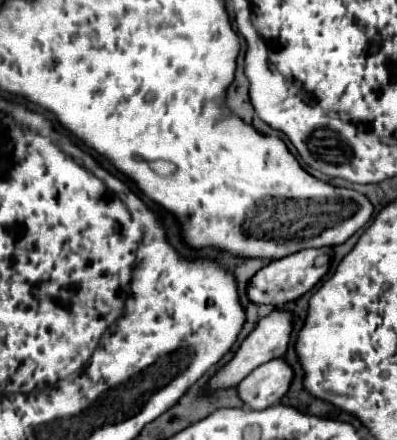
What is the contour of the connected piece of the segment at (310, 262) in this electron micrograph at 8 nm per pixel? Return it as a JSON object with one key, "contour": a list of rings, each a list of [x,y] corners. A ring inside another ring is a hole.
{"contour":[[[329,247],[303,249],[303,251],[293,253],[289,257],[271,261],[269,265],[259,269],[251,277],[247,291],[245,291],[247,299],[255,305],[271,305],[271,307],[279,307],[279,305],[285,305],[289,301],[295,301],[321,281],[321,277],[329,271],[329,261],[331,261],[331,249]]]}

